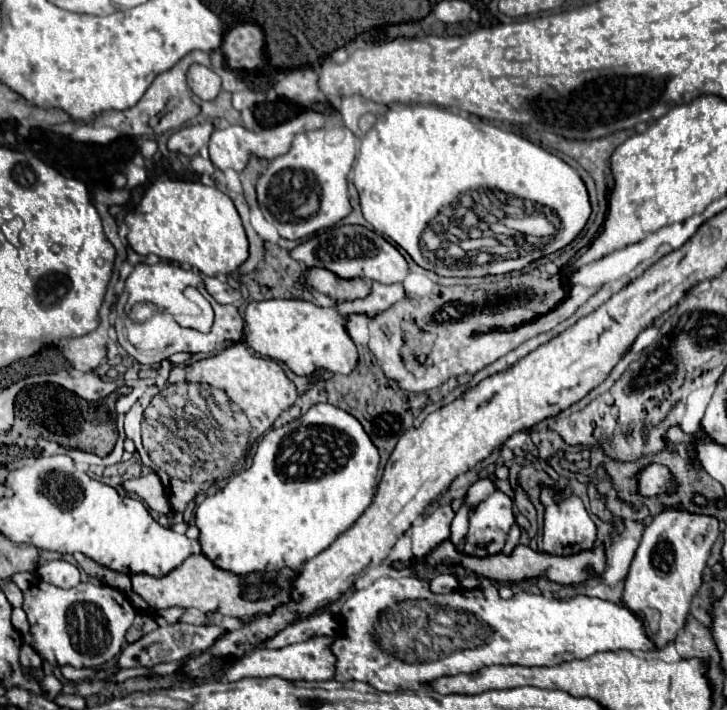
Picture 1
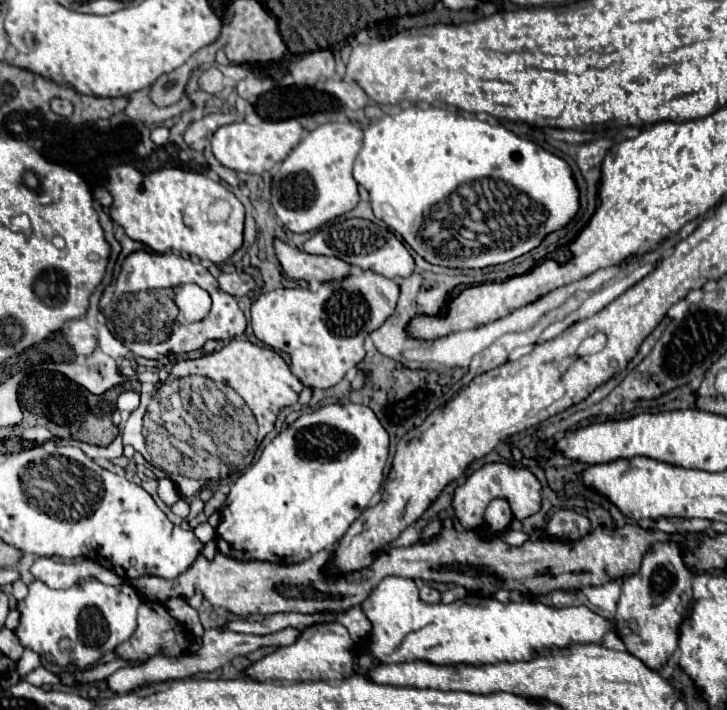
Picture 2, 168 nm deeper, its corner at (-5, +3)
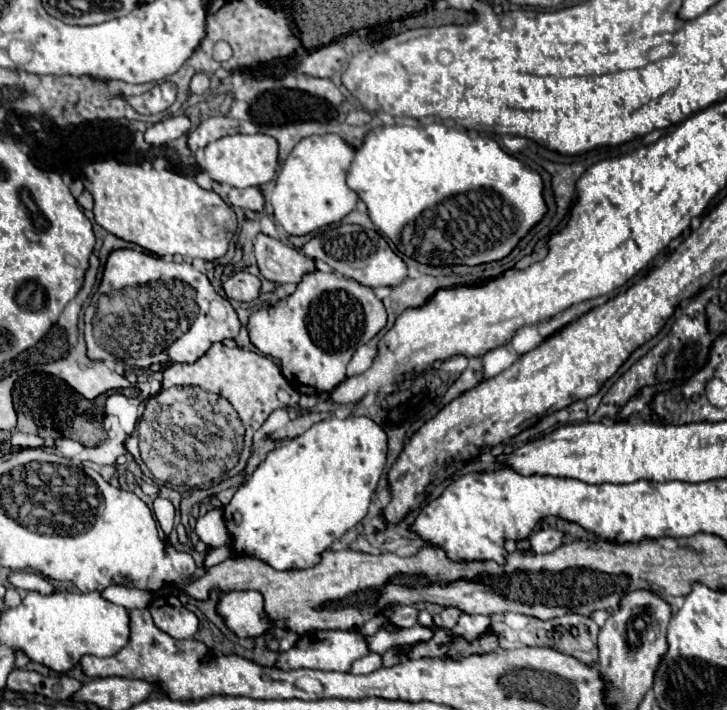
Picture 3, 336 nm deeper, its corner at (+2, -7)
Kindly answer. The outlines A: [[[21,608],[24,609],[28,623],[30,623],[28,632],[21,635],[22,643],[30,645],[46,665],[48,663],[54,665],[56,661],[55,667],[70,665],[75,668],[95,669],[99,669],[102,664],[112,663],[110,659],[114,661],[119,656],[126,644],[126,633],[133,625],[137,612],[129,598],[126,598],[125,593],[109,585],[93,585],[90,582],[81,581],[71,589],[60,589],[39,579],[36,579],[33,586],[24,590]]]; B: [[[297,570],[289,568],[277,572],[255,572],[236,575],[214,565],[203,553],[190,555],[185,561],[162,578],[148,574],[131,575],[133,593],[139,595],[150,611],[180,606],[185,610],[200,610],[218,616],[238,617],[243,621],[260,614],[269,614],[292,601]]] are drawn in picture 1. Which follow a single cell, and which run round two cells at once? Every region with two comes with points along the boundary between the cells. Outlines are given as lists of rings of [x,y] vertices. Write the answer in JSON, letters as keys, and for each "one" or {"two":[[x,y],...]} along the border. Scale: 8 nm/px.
{"A":"one","B":"one"}

